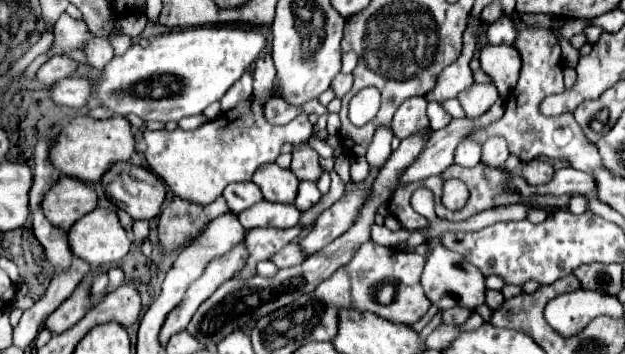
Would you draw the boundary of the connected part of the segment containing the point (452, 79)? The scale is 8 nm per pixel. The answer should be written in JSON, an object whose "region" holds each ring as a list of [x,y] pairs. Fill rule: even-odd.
{"region":[[[470,16],[468,18],[468,28],[463,34],[462,54],[454,64],[446,66],[440,72],[440,76],[436,80],[436,86],[434,86],[434,92],[426,94],[428,102],[444,102],[456,98],[460,92],[470,88],[470,84],[474,84],[474,76],[472,76],[469,63],[476,50],[476,42],[474,42],[476,30],[478,30],[478,20],[474,20]]]}

